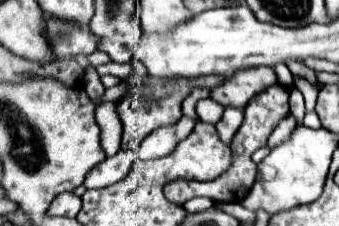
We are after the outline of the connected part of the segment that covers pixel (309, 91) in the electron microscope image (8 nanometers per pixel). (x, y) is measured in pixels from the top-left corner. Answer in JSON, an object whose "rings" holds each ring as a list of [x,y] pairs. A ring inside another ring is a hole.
{"rings":[[[294,75],[294,85],[306,99],[306,111],[312,111],[312,107],[316,105],[316,97],[318,97],[318,91],[322,89],[322,85],[320,83],[312,85],[312,83],[304,81],[304,79],[296,79],[296,75]]]}

